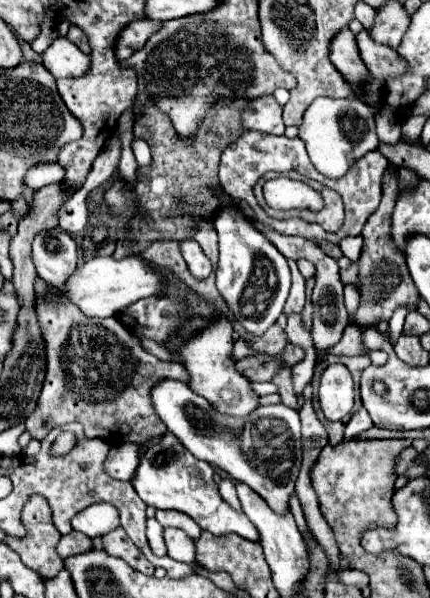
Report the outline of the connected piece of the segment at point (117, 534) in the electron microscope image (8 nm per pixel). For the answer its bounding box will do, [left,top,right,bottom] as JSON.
[103,527,153,575]

